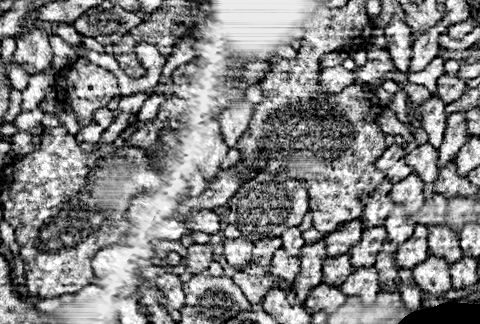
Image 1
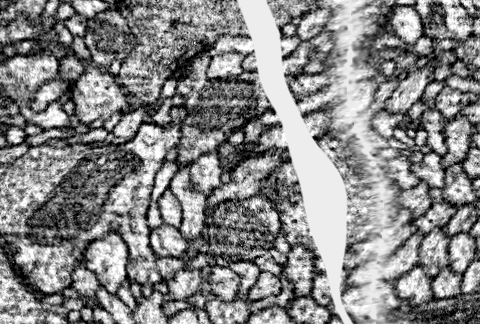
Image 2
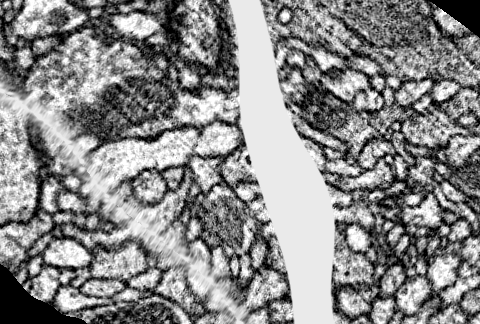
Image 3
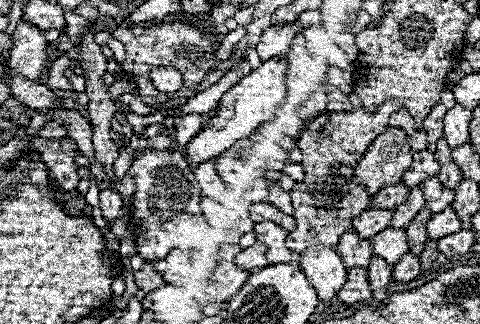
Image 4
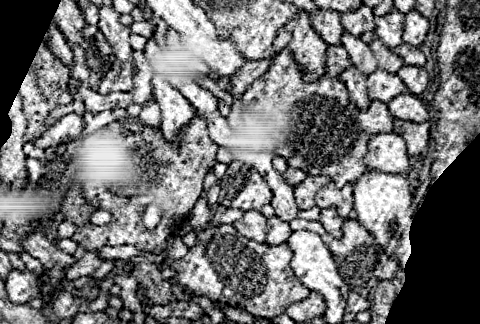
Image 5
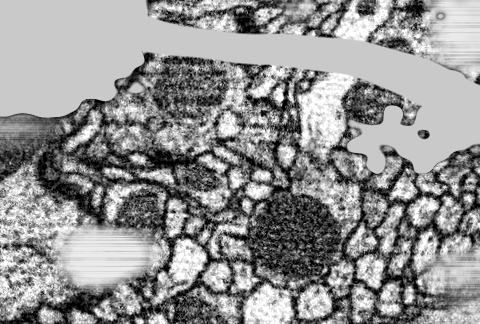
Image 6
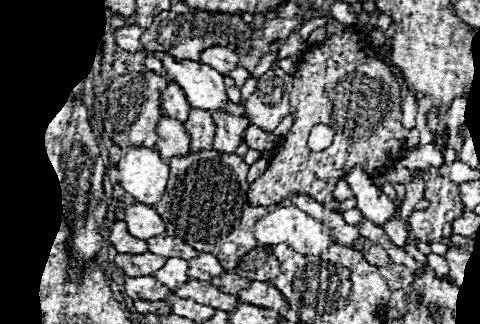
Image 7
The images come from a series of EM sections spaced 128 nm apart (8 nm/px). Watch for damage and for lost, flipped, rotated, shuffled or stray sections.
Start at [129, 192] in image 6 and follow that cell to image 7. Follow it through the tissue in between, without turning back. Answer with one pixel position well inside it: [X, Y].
[182, 37]

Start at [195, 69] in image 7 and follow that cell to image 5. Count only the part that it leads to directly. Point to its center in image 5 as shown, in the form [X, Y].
[313, 263]

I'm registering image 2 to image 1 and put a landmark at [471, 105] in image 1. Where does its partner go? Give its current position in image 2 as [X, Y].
[463, 130]

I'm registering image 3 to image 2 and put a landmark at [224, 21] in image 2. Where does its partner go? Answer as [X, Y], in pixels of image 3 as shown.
[356, 38]

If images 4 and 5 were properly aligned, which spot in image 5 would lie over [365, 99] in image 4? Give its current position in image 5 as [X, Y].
[248, 54]

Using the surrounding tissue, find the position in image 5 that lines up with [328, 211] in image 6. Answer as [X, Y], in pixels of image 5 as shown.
[308, 91]

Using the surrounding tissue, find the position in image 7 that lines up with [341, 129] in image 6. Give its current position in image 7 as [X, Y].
[303, 254]

